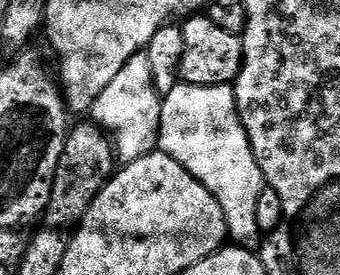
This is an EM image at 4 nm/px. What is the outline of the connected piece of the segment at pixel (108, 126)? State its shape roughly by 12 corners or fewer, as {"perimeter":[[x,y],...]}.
{"perimeter":[[147,51],[98,94],[90,116],[124,164],[157,151],[162,97]]}

